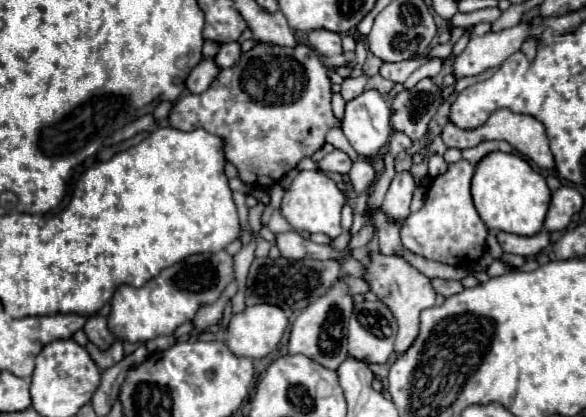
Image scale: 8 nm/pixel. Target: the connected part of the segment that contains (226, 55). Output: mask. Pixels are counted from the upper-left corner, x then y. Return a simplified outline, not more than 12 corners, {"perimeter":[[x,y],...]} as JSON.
{"perimeter":[[239,43],[221,45],[215,61],[231,67],[241,55]]}

